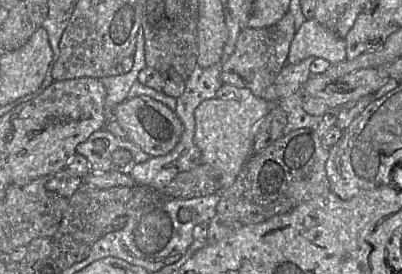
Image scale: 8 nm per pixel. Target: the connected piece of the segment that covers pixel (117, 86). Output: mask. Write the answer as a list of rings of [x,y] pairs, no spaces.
[[[140,26],[136,38],[136,49],[133,55],[134,65],[131,71],[124,75],[106,76],[99,79],[106,91],[104,113],[107,121],[113,119],[114,108],[128,98],[131,86],[138,80],[140,71],[146,67],[144,50],[144,30]]]

